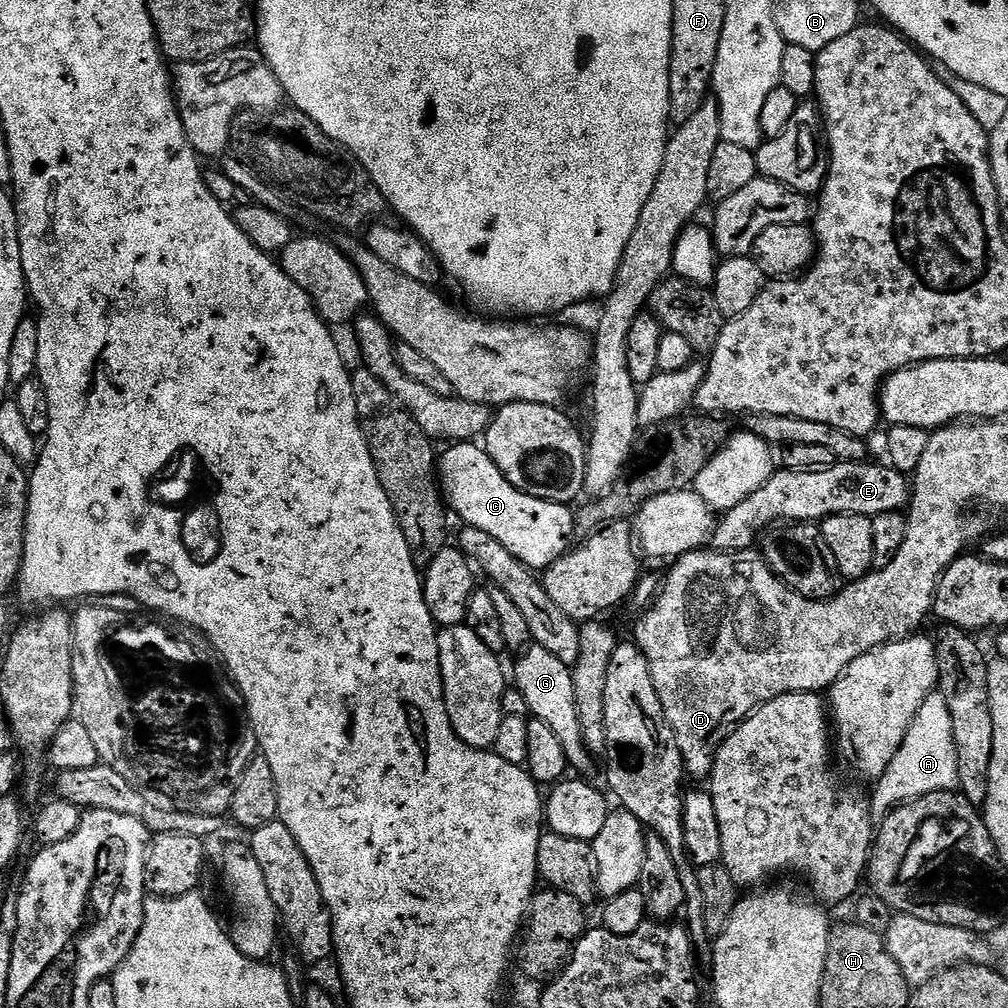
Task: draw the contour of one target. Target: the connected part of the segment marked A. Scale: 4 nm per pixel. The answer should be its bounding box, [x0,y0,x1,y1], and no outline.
[870,690,959,818]

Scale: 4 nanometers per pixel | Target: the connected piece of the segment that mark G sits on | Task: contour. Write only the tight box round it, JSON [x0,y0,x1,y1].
[514,643,594,774]

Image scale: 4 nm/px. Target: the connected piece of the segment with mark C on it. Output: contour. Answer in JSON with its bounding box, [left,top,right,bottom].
[438,442,578,570]

